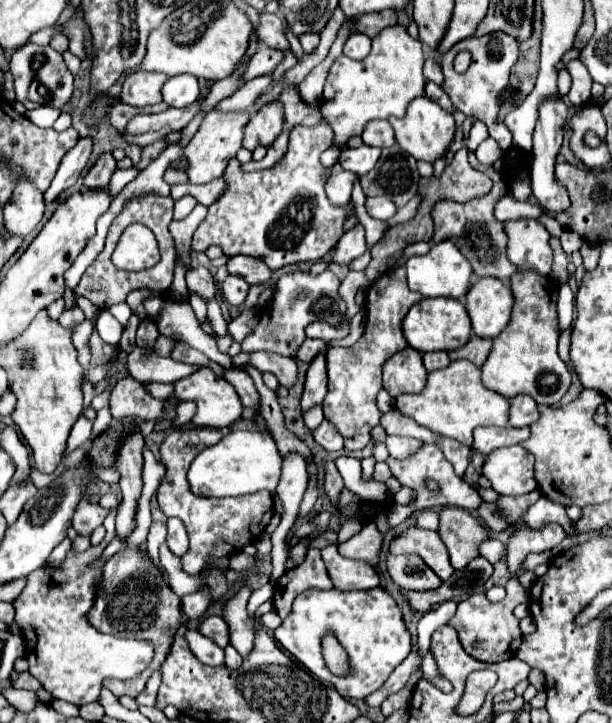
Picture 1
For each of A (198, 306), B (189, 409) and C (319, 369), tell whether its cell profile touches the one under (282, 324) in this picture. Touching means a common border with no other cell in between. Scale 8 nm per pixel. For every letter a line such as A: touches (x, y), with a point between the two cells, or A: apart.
A: apart
B: apart
C: apart

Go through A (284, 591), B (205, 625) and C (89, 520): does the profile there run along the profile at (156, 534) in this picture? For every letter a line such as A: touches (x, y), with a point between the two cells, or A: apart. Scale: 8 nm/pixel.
A: apart
B: apart
C: apart

